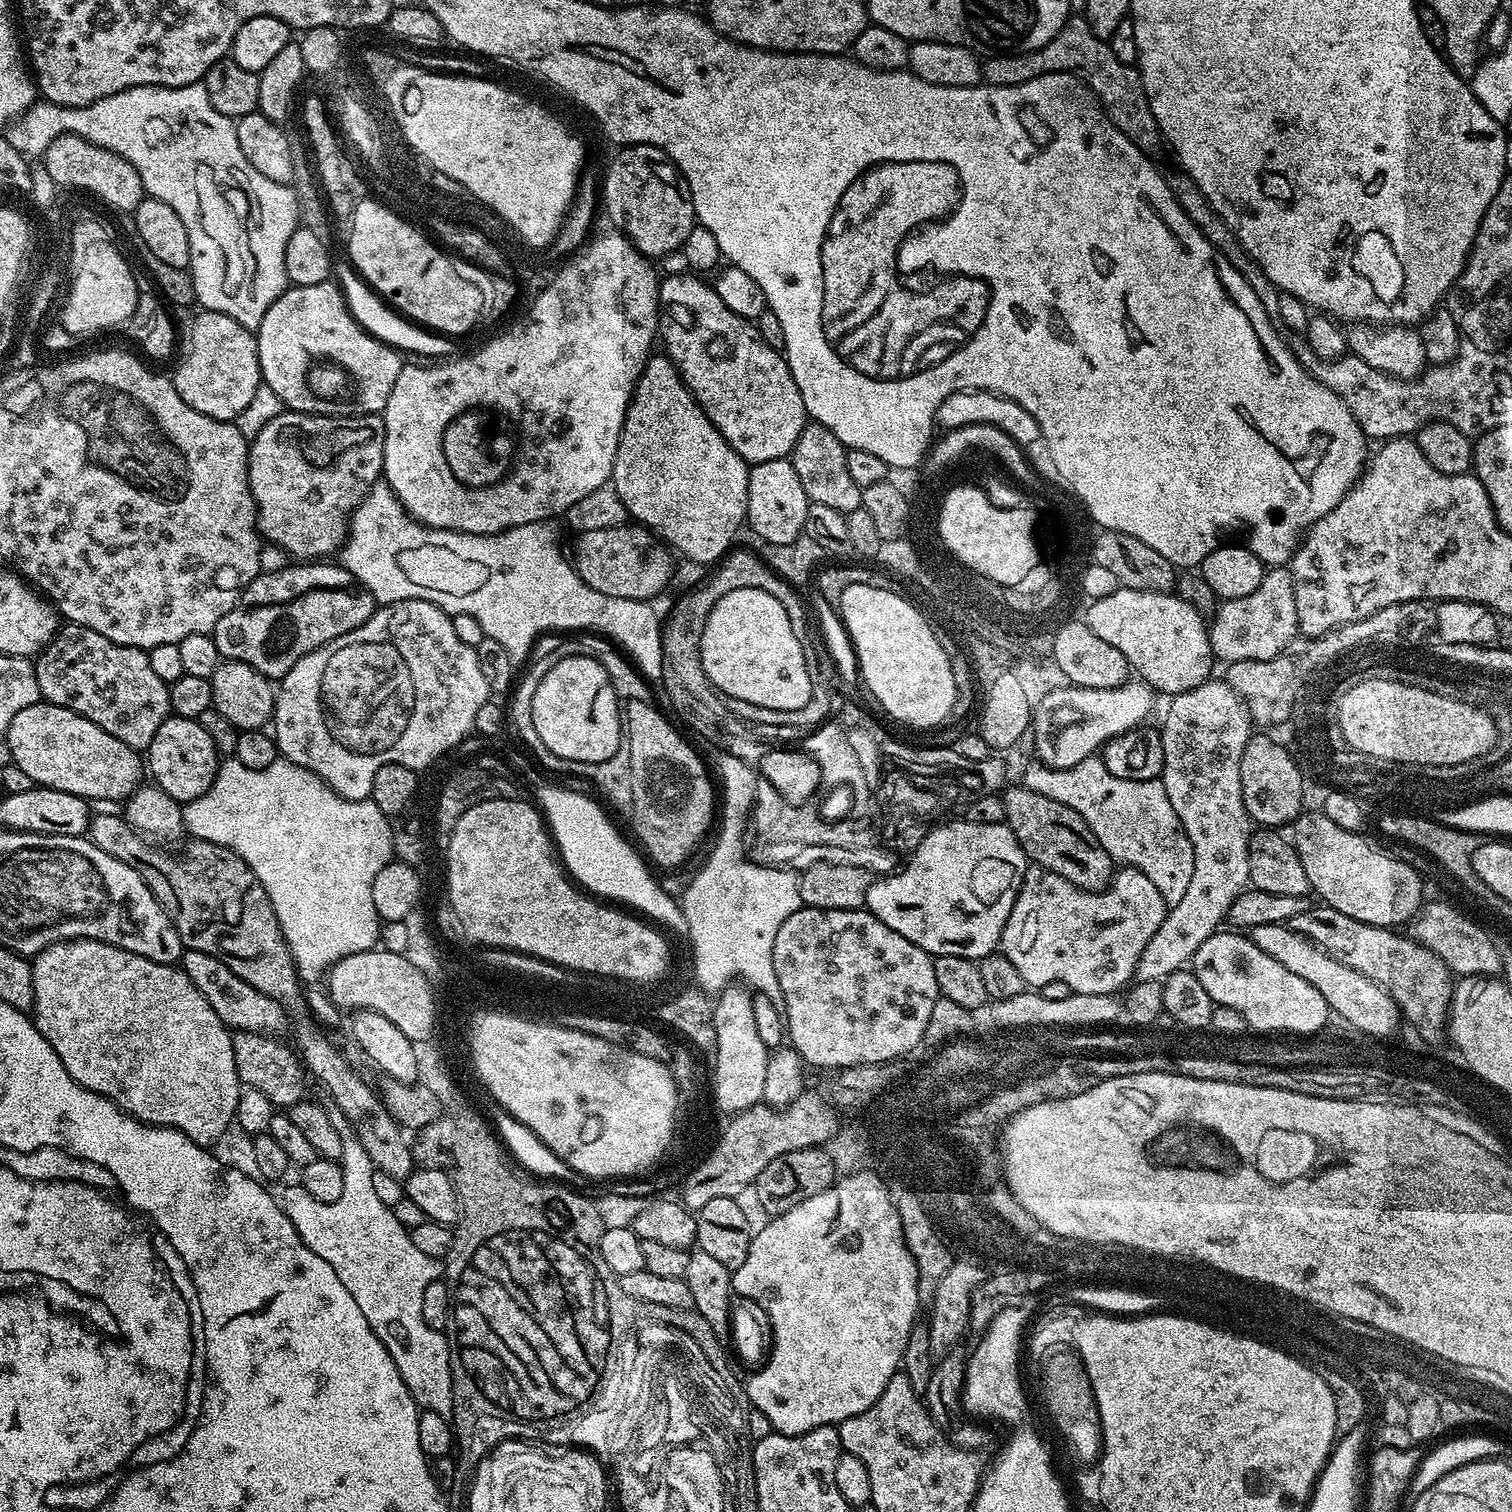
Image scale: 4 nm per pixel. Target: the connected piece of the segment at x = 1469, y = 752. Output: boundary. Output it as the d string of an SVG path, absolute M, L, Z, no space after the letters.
M1382 681L1380 684L1362 684L1360 688L1354 687L1352 690L1345 692L1337 706L1338 720L1342 726L1342 734L1349 747L1354 751L1360 751L1361 754L1369 756L1374 754L1378 758L1395 758L1400 760L1433 760L1433 762L1446 762L1448 760L1463 760L1470 762L1472 756L1476 756L1476 752L1491 753L1494 746L1494 722L1492 721L1491 711L1485 710L1483 707L1476 707L1465 701L1456 700L1454 697L1444 696L1442 693L1432 692L1426 688L1420 688L1418 685L1402 681Z

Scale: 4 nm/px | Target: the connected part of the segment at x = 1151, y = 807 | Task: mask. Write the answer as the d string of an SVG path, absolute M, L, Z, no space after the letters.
M1089 758L1069 768L1053 768L1043 762L1035 763L1025 770L1023 787L1038 794L1046 794L1046 798L1054 798L1054 802L1062 802L1070 806L1070 810L1082 814L1112 861L1120 866L1137 868L1146 878L1150 878L1150 882L1158 886L1158 894L1164 899L1165 905L1174 906L1182 902L1182 894L1186 894L1186 886L1190 886L1190 878L1194 874L1194 850L1178 814L1174 814L1174 806L1170 806L1170 798L1166 798L1163 779L1114 778L1114 774L1106 770L1103 759L1100 758Z

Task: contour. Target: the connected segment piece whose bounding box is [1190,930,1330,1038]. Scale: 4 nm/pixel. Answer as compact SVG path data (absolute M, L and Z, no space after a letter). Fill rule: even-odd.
M1218 930L1198 948L1191 958L1190 968L1195 972L1198 982L1210 994L1213 1005L1232 1008L1240 1014L1245 1025L1257 1028L1260 1034L1295 1034L1300 1038L1308 1038L1316 1032L1330 1017L1330 1009L1326 998L1306 982L1306 978L1298 978L1298 974L1290 974L1282 962L1274 962L1266 950L1258 950L1258 946L1247 935L1236 930Z

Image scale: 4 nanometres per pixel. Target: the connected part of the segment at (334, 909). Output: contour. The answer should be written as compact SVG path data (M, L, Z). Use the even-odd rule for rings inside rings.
M278 758L270 766L266 766L266 770L246 770L239 766L233 767L233 769L233 772L231 772L230 769L221 767L217 771L212 788L206 790L206 794L202 794L202 798L189 800L183 805L183 831L185 833L189 832L187 835L197 840L214 842L218 846L234 850L234 854L238 854L238 858L242 858L242 862L246 862L246 866L250 866L250 870L256 875L258 882L262 882L262 886L270 898L272 909L278 918L278 926L282 930L284 940L289 948L292 949L292 958L296 962L296 971L299 972L301 981L305 985L314 983L319 976L321 979L328 969L342 958L346 958L350 954L362 954L363 952L373 951L380 939L382 921L378 910L374 910L372 883L374 878L378 878L378 870L382 870L382 866L389 864L394 856L394 825L392 826L393 821L390 817L382 810L378 810L378 806L370 798L367 800L342 799L325 780L318 778L318 774L314 774L297 764L292 764L283 758Z

